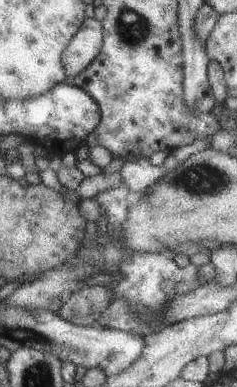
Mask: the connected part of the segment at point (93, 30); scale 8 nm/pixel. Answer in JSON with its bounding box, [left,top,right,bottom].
[61,18,103,77]

